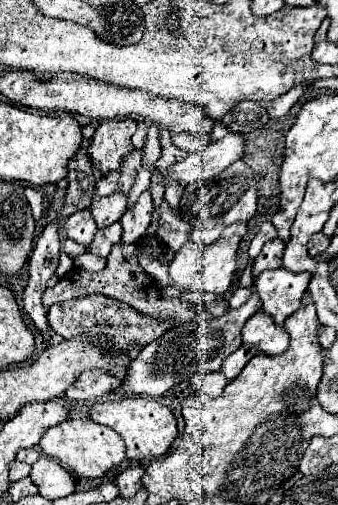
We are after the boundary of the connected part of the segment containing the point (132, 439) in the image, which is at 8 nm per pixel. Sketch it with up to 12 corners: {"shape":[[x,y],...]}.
{"shape":[[150,397],[94,403],[136,461],[162,457],[178,435],[174,413]]}

